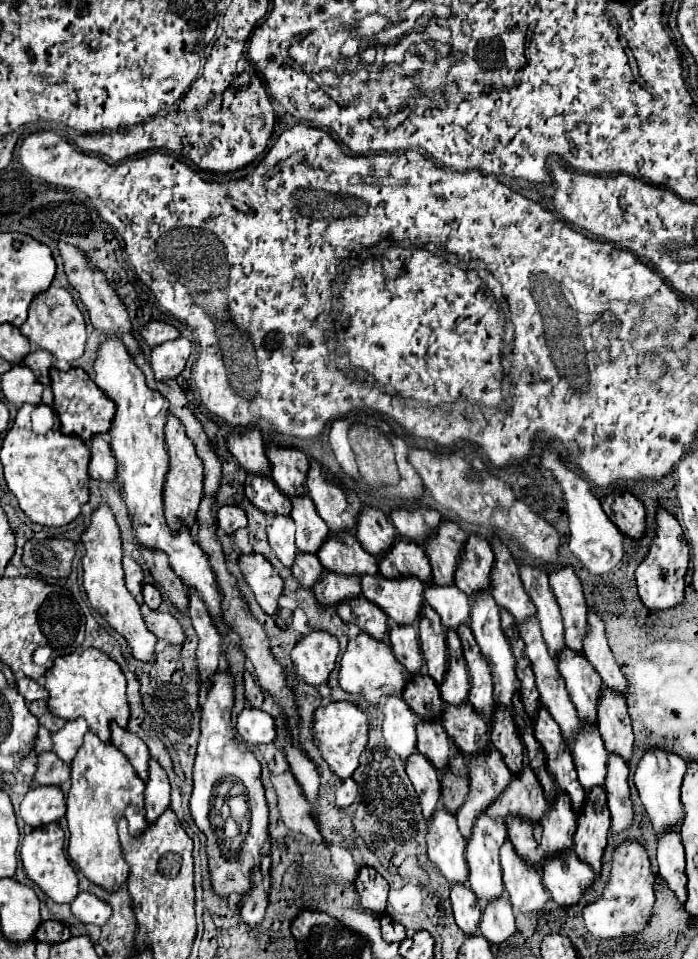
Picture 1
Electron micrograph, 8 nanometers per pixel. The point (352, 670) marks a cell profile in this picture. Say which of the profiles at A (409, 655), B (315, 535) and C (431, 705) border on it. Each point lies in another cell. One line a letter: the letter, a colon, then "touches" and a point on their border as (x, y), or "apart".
A: touches (397, 658)
B: apart
C: touches (404, 685)

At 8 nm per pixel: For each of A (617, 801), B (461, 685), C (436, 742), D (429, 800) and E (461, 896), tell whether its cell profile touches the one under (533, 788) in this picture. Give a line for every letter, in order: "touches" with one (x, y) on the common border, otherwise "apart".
A: apart
B: apart
C: apart
D: apart
E: apart

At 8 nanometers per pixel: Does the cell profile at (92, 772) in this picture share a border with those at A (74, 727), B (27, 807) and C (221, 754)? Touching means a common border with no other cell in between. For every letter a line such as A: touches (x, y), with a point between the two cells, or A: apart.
A: touches (80, 747)
B: touches (65, 805)
C: apart

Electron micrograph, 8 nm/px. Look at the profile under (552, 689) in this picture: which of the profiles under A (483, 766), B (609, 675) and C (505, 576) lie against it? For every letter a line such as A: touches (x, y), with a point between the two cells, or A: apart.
A: apart
B: apart
C: touches (526, 619)

